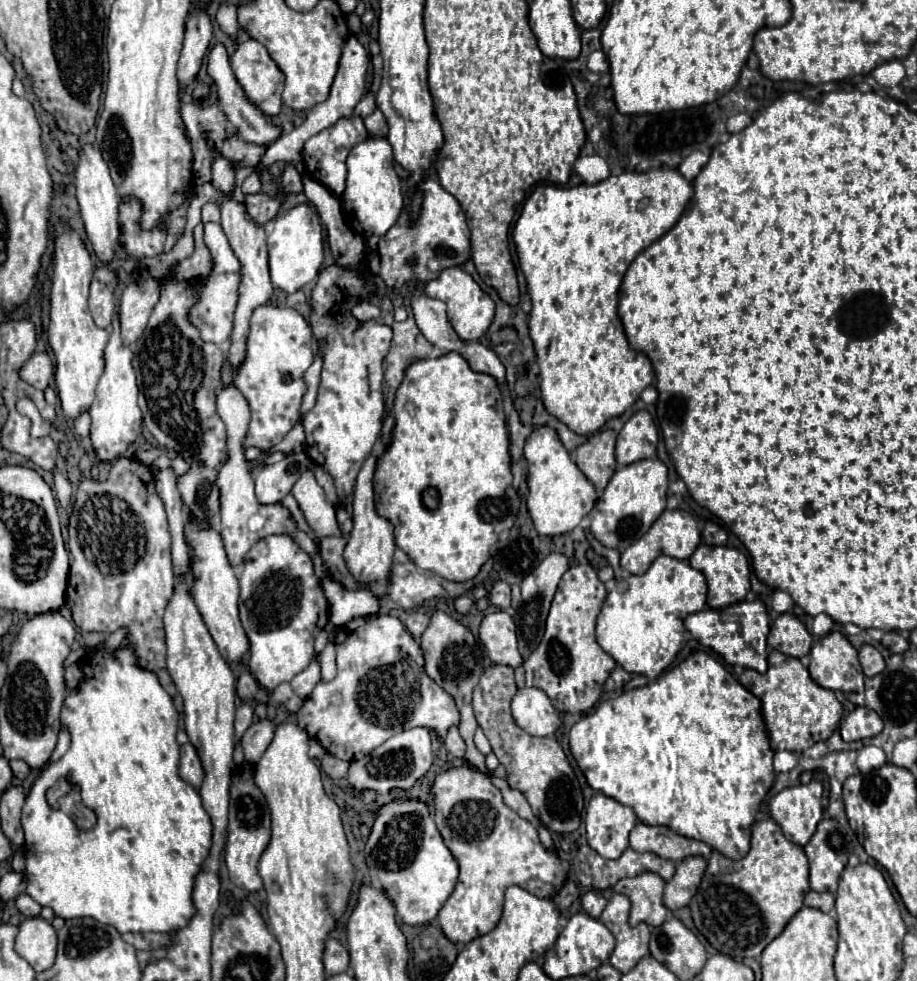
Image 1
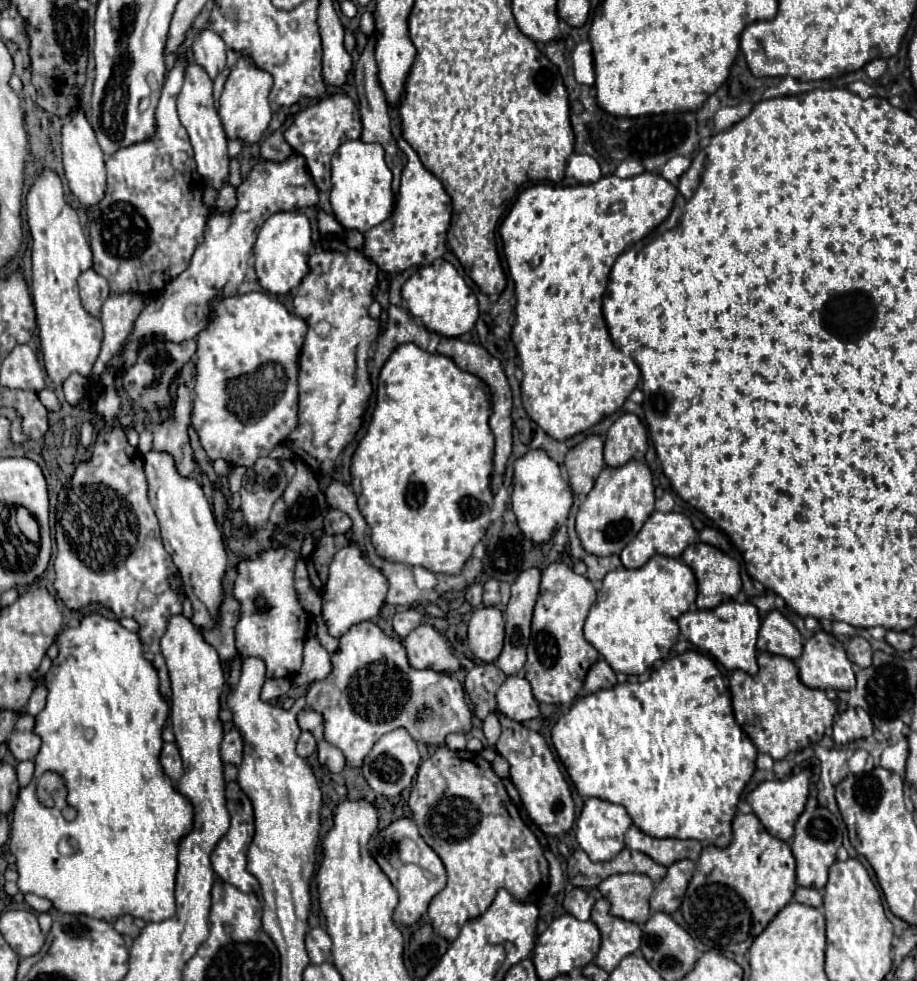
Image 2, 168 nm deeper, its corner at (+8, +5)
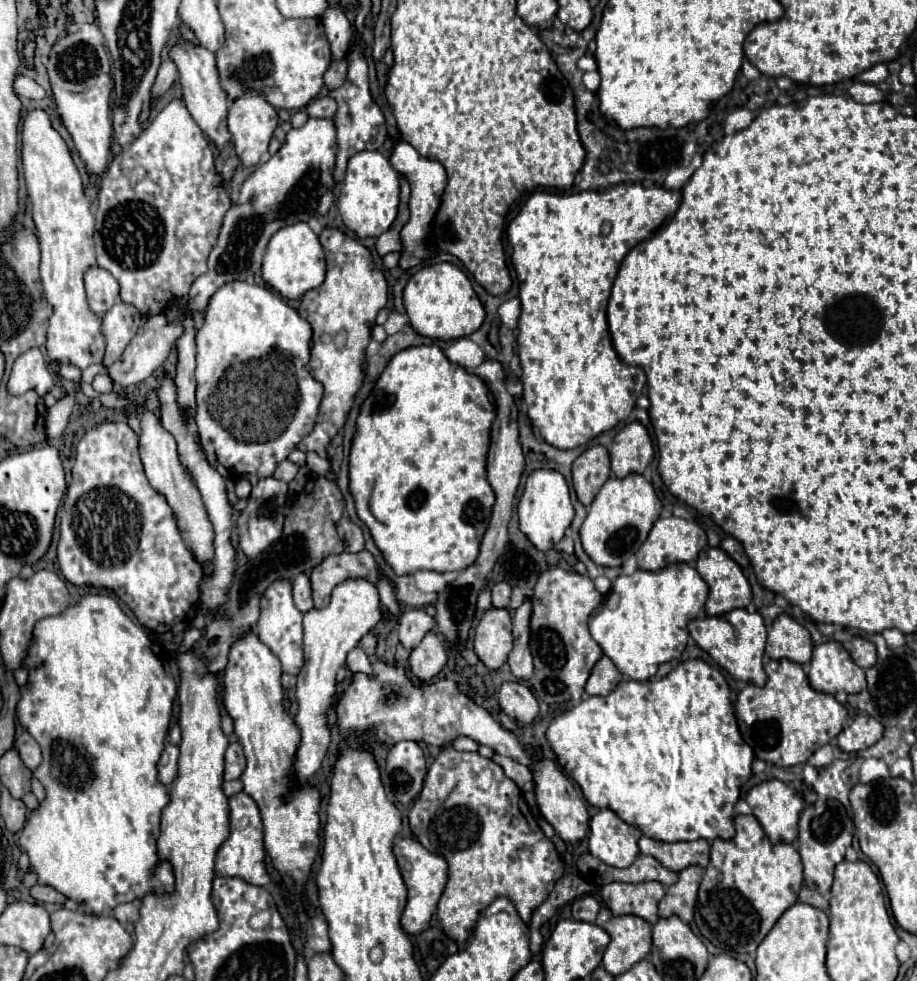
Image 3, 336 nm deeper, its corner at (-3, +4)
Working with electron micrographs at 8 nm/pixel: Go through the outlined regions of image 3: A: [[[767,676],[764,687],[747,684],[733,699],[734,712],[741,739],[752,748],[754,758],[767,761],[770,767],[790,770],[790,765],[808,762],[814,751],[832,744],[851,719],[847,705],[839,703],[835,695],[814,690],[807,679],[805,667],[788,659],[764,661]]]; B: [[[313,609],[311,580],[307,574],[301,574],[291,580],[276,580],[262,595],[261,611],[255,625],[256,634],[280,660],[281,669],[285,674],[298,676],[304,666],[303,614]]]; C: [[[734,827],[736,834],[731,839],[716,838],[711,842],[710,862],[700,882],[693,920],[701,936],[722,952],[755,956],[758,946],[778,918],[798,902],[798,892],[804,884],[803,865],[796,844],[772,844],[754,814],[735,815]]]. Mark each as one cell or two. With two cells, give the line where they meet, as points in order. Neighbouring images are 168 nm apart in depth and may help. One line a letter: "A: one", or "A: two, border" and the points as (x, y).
A: one
B: two, border (291, 580), (292, 600), (303, 613)
C: one

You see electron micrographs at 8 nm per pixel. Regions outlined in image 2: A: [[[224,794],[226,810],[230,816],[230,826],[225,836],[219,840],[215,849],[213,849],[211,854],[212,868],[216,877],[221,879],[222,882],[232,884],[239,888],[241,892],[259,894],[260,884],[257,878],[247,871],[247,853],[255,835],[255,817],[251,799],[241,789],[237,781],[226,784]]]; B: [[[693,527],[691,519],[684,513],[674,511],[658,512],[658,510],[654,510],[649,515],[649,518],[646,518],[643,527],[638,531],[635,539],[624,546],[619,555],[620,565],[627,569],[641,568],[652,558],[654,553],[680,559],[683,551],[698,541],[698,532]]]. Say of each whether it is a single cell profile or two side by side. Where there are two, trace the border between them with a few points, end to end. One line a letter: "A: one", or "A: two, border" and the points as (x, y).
A: one
B: one

